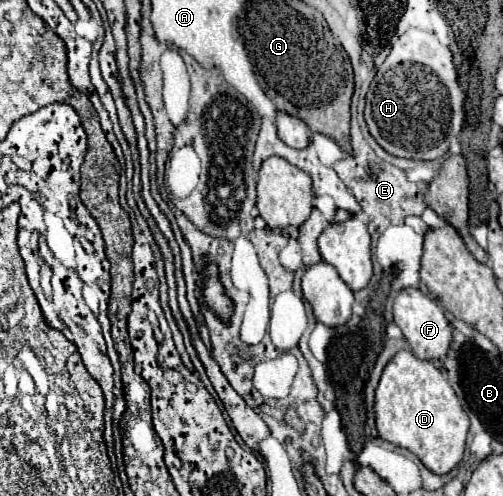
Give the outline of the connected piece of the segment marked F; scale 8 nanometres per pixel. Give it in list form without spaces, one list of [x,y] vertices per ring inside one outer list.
[[[402,289],[394,299],[394,323],[402,329],[412,353],[424,361],[442,361],[450,351],[452,325],[438,301],[430,299],[420,289]]]

